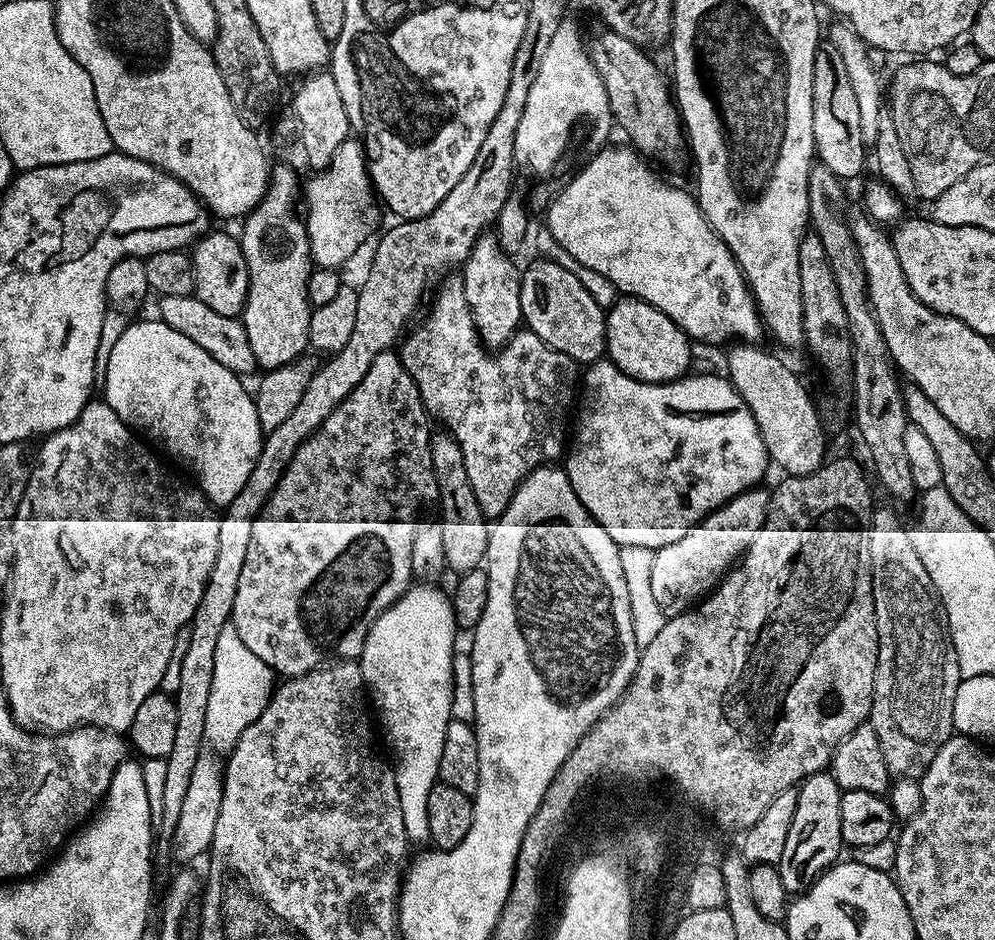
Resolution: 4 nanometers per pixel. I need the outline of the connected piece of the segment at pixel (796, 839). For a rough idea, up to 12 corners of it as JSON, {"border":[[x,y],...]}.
{"border":[[815,772],[795,789],[779,862],[796,894],[841,859],[838,782]]}

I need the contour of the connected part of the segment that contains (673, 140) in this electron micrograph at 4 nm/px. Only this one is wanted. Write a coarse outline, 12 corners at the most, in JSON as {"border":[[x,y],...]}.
{"border":[[600,30],[587,49],[631,147],[666,164],[686,133],[665,73]]}

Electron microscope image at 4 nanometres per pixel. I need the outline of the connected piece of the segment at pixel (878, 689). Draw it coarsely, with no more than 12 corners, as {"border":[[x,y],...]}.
{"border":[[872,513],[878,666],[889,773],[953,735],[962,677],[911,531]]}

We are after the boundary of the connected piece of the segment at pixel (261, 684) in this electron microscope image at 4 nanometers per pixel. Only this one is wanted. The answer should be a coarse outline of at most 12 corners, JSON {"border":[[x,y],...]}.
{"border":[[222,626],[205,745],[227,754],[266,710],[274,673]]}

